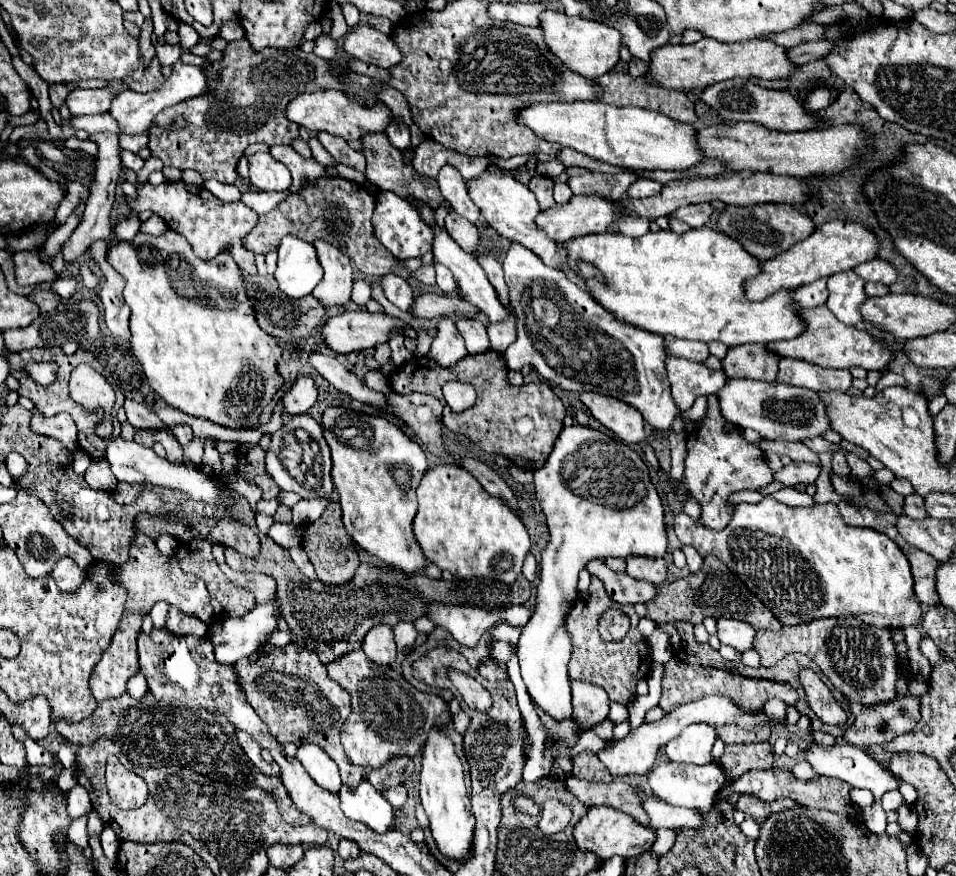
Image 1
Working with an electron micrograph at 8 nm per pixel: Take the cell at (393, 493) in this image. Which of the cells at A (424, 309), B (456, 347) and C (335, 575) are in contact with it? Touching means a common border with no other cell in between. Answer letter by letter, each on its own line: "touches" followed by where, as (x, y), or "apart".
A: apart
B: apart
C: touches (345, 527)

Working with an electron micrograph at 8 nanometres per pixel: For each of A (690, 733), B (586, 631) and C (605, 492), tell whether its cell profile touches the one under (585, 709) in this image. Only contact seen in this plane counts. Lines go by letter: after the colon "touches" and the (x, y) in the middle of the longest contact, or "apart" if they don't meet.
A: apart
B: touches (594, 684)
C: touches (570, 699)

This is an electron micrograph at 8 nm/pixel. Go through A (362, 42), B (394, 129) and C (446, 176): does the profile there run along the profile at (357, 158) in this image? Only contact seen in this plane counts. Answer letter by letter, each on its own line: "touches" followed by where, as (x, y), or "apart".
A: apart
B: apart
C: apart

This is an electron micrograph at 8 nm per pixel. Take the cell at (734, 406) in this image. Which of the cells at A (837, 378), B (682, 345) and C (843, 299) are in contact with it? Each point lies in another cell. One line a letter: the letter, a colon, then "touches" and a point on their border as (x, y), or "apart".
A: touches (797, 386)
B: apart
C: apart

